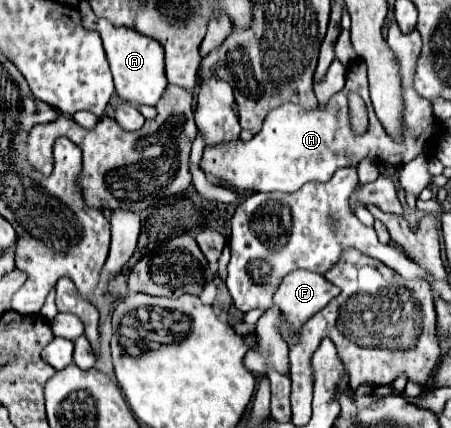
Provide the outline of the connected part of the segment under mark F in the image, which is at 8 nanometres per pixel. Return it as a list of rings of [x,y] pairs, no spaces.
[[[299,269],[283,279],[273,303],[285,315],[287,325],[293,331],[299,331],[299,327],[335,295],[339,295],[339,289],[323,275]]]

